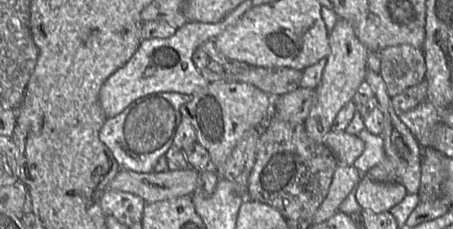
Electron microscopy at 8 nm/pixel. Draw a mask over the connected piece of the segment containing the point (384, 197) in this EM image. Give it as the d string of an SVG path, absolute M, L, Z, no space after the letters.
M363 176L355 187L355 197L362 209L376 213L389 212L408 194L401 183L377 182Z

